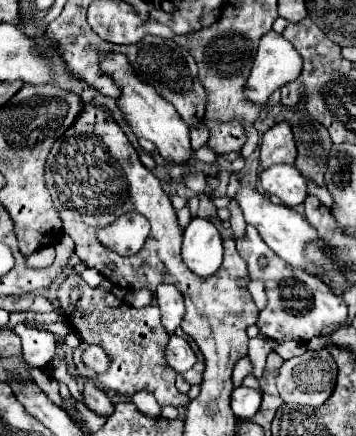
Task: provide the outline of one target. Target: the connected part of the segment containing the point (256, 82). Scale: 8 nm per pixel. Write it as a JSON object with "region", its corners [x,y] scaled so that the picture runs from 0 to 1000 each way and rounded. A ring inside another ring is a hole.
{"region":[[[758,71],[730,94],[730,112],[691,195],[691,227],[713,232],[719,241],[742,241],[775,204],[826,186],[843,167],[843,122],[792,80]]]}

